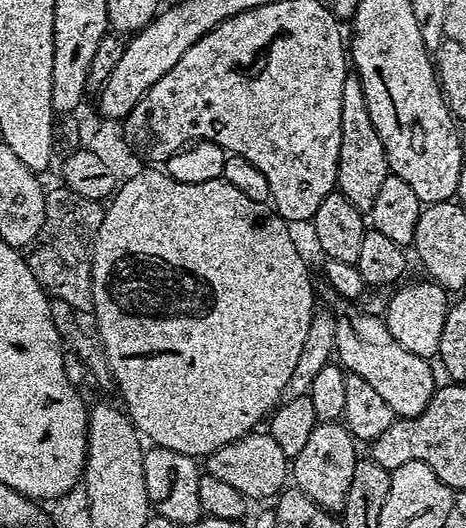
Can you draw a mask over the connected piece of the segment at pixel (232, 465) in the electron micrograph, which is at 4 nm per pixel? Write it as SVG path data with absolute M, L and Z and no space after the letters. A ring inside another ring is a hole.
M255 430L236 442L228 442L228 446L220 446L220 450L205 457L204 472L205 475L238 490L247 501L254 502L254 500L266 500L269 496L277 497L287 487L288 458L284 450L280 450L276 438L270 436L269 431Z

